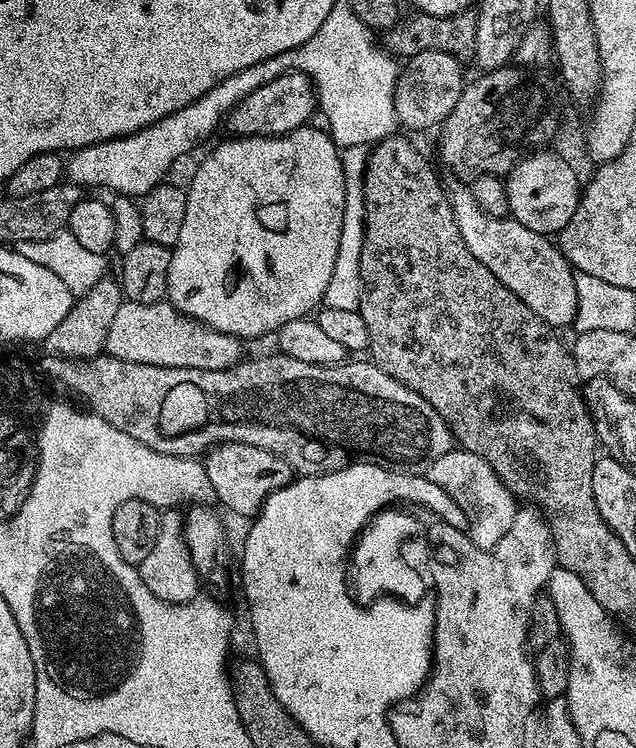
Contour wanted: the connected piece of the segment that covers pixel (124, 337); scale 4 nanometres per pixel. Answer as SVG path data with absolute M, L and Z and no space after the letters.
M128 300L114 314L110 334L106 334L104 352L126 362L138 362L163 368L197 368L198 370L226 370L241 363L239 336L222 334L207 328L201 320L184 316L174 305L159 300L143 304Z

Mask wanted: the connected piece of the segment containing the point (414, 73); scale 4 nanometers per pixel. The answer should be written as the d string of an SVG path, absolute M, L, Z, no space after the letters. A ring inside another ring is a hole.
M422 50L407 57L405 66L396 77L394 110L397 121L408 128L432 128L443 125L444 119L458 106L466 77L465 65L442 50Z

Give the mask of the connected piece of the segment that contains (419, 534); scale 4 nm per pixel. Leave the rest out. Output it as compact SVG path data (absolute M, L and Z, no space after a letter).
M387 508L379 512L365 525L364 531L357 537L350 562L350 568L354 570L352 588L355 597L364 604L370 604L379 598L389 596L403 603L421 603L424 596L435 589L436 566L430 559L430 546L428 537L424 533L424 525L421 519L414 518L406 512L400 512L398 508Z

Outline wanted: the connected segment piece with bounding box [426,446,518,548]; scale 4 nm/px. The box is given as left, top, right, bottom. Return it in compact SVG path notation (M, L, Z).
M454 446L438 458L438 462L430 465L426 473L434 486L442 486L458 506L462 506L462 514L466 514L468 526L466 534L476 543L477 548L492 548L502 539L502 534L510 530L514 522L514 514L518 507L517 497L494 474L490 462L478 454L465 448Z

